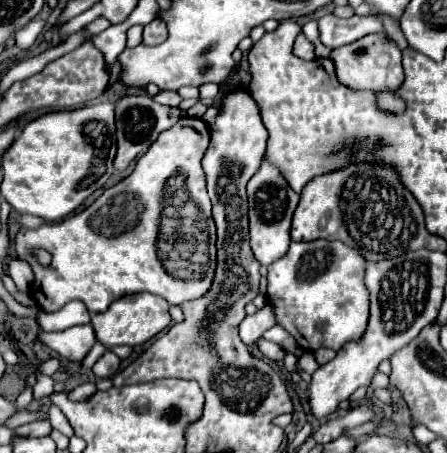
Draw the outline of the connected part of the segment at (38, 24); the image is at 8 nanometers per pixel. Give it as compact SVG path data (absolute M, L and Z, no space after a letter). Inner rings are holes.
M31 20L31 24L27 24L23 30L19 30L17 32L17 46L21 48L21 50L27 50L35 40L37 40L37 36L41 34L41 30L43 30L43 20Z

